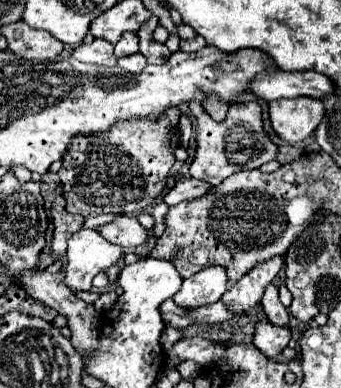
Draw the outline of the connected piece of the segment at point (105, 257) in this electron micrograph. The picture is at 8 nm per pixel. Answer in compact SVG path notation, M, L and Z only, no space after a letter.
M91 228L79 230L69 238L63 284L73 292L91 290L93 276L117 264L121 256L123 250L117 244L107 242L99 232Z

